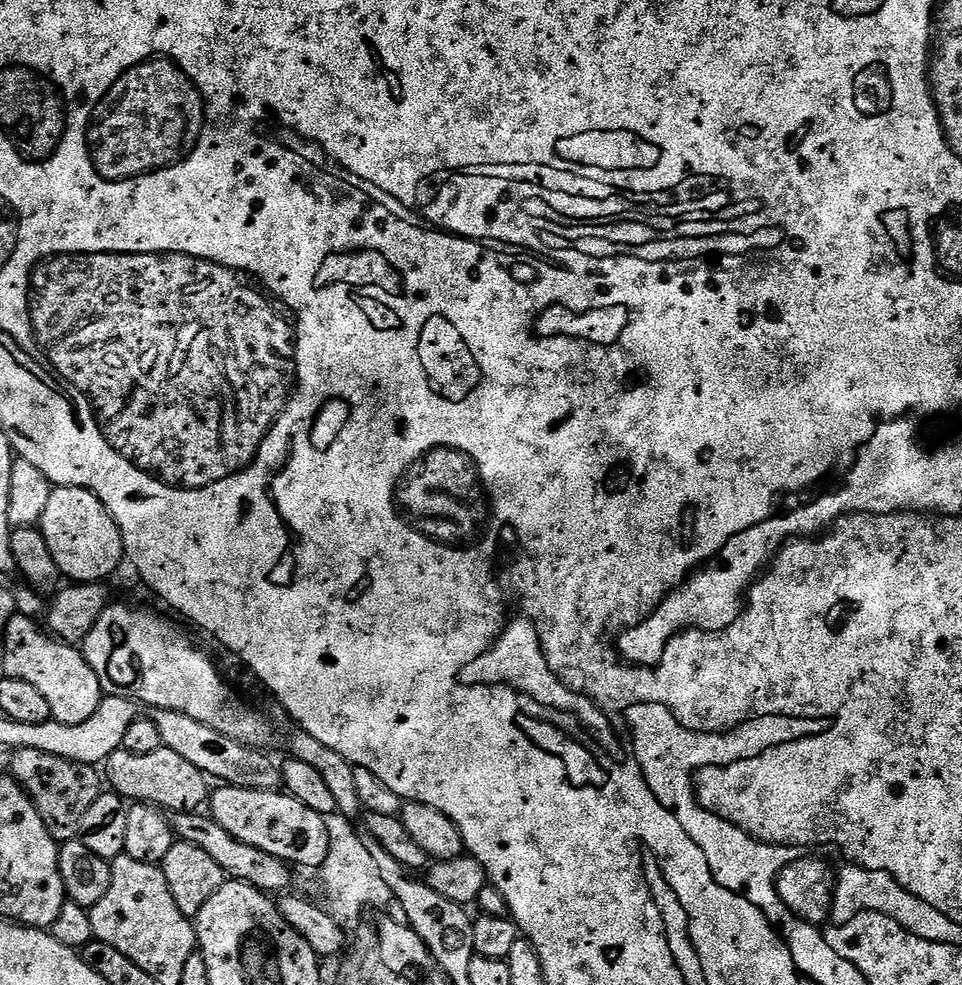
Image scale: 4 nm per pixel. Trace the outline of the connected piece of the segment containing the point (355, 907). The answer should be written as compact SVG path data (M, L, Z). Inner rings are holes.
M335 811L324 816L324 821L326 822L327 833L330 834L330 850L328 851L326 862L323 863L320 869L320 875L322 875L322 880L326 886L326 892L330 902L328 902L329 909L332 916L335 917L336 921L344 931L353 932L360 920L363 917L364 909L366 908L380 908L376 910L384 910L388 904L392 904L395 896L390 890L390 886L382 879L382 874L379 873L378 862L375 861L370 853L370 850L366 849L366 844L364 842L361 833L357 833L354 828L355 825L353 821L342 815L341 812Z

